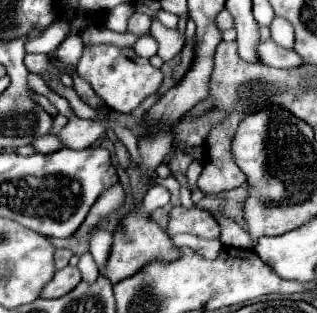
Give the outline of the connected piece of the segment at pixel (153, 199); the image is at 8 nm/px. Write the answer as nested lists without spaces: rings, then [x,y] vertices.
[[[150,188],[142,202],[142,214],[152,214],[156,208],[162,208],[170,202],[170,192],[166,188]]]

